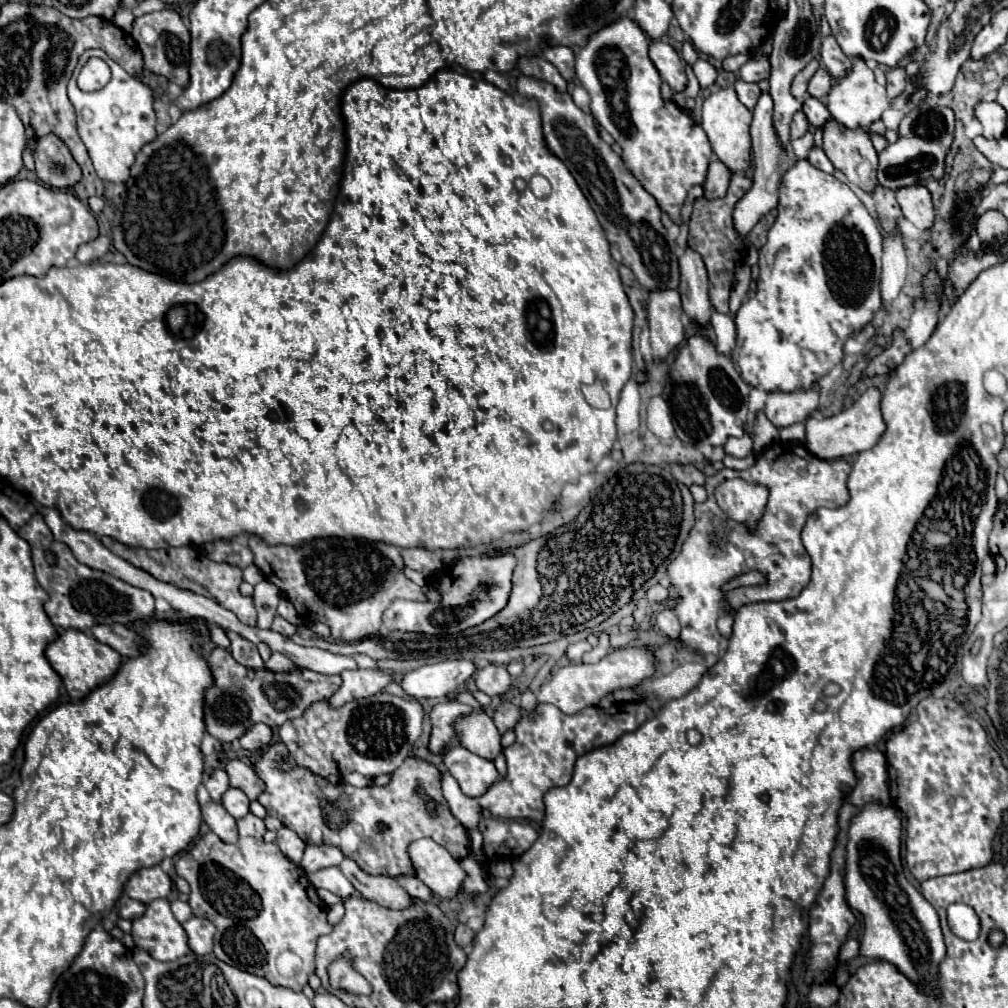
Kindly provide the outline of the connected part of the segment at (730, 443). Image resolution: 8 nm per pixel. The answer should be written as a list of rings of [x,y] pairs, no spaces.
[[[744,435],[744,437],[730,437],[726,443],[724,443],[724,451],[728,455],[734,455],[734,457],[746,457],[748,453],[752,453],[752,439],[750,435]]]

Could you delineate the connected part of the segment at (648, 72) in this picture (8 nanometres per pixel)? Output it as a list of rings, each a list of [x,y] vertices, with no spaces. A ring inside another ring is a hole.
[[[622,15],[618,21],[614,21],[614,25],[606,25],[606,29],[600,29],[598,33],[590,35],[590,41],[578,49],[576,77],[582,83],[582,87],[590,93],[592,115],[622,147],[622,159],[628,165],[628,169],[644,185],[644,189],[656,197],[660,209],[666,211],[672,217],[672,221],[682,223],[680,209],[684,205],[688,191],[694,185],[704,183],[706,169],[712,157],[712,147],[702,127],[686,111],[682,111],[676,103],[662,99],[662,79],[648,57],[648,45],[650,39],[640,29],[640,25],[632,21],[628,15]]]

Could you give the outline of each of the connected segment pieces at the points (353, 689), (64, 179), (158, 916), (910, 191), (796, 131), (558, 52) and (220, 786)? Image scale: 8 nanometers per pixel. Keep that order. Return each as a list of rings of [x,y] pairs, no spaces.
[[[348,669],[342,673],[342,687],[330,697],[332,707],[340,707],[346,701],[370,697],[378,691],[382,691],[388,683],[394,681],[392,671],[380,671],[380,669]]]
[[[46,135],[38,141],[34,151],[36,175],[50,187],[68,189],[82,179],[82,171],[68,147],[56,137]]]
[[[154,899],[146,905],[144,915],[132,921],[132,937],[136,947],[158,961],[174,961],[190,953],[186,931],[174,919],[166,899]]]
[[[910,185],[896,191],[896,201],[902,209],[902,215],[912,221],[918,229],[930,229],[934,223],[934,207],[930,191],[924,185]]]
[[[798,111],[798,113],[794,115],[792,123],[790,123],[790,135],[792,135],[792,139],[798,139],[798,137],[802,137],[806,131],[808,131],[808,119],[806,119],[804,111]]]
[[[546,43],[542,55],[554,63],[558,67],[558,71],[562,73],[562,77],[566,81],[574,79],[574,51],[566,45],[552,45],[552,43]]]
[[[214,769],[214,773],[206,781],[206,789],[212,797],[212,801],[220,801],[222,793],[228,789],[228,773],[224,769]]]

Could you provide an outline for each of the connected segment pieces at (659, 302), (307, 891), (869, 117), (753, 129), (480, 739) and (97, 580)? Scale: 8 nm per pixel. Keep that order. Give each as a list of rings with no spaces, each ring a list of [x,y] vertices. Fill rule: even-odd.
[[[676,289],[648,293],[648,327],[654,357],[664,359],[684,339],[680,313],[682,303]]]
[[[248,813],[246,817],[238,819],[236,843],[224,843],[210,831],[198,837],[194,845],[180,855],[180,859],[176,861],[176,873],[184,877],[192,889],[188,899],[192,913],[196,917],[206,917],[216,925],[218,931],[214,935],[214,955],[220,961],[242,971],[266,977],[274,985],[302,991],[302,987],[308,983],[308,977],[314,973],[316,939],[330,933],[332,925],[326,921],[326,905],[306,879],[304,869],[286,859],[278,845],[266,843],[262,839],[264,833],[264,821]]]
[[[854,57],[852,67],[848,69],[846,77],[842,77],[838,85],[832,85],[830,93],[826,95],[826,105],[828,105],[830,115],[840,125],[854,129],[854,127],[868,127],[870,123],[880,119],[882,111],[890,107],[890,101],[886,97],[886,89],[874,81],[874,73],[872,69],[868,69],[866,61],[862,61],[862,57]]]
[[[762,93],[756,107],[754,107],[754,121],[750,125],[750,135],[752,135],[752,155],[754,155],[754,183],[750,191],[736,203],[734,209],[734,225],[740,235],[746,235],[758,219],[774,209],[778,205],[778,187],[780,187],[780,177],[786,173],[786,169],[794,163],[788,155],[786,149],[778,143],[774,125],[772,125],[772,97],[768,93]]]
[[[472,709],[468,715],[462,715],[454,723],[454,731],[468,751],[494,761],[502,751],[500,733],[490,715],[484,709]]]
[[[36,513],[18,533],[22,539],[26,539],[30,543],[36,577],[38,577],[42,589],[46,589],[50,595],[50,599],[44,603],[44,611],[56,627],[62,627],[62,629],[72,627],[72,629],[88,631],[92,625],[98,625],[98,623],[128,625],[138,619],[148,619],[154,615],[154,597],[150,593],[146,593],[144,589],[132,587],[108,573],[94,571],[94,569],[78,563],[74,553],[70,553],[70,549],[66,549],[66,545],[62,545],[60,541],[54,541],[54,537],[52,537],[48,525],[42,521],[40,513]],[[46,549],[52,549],[56,553],[56,567],[50,567],[46,563],[46,559],[44,559]]]

